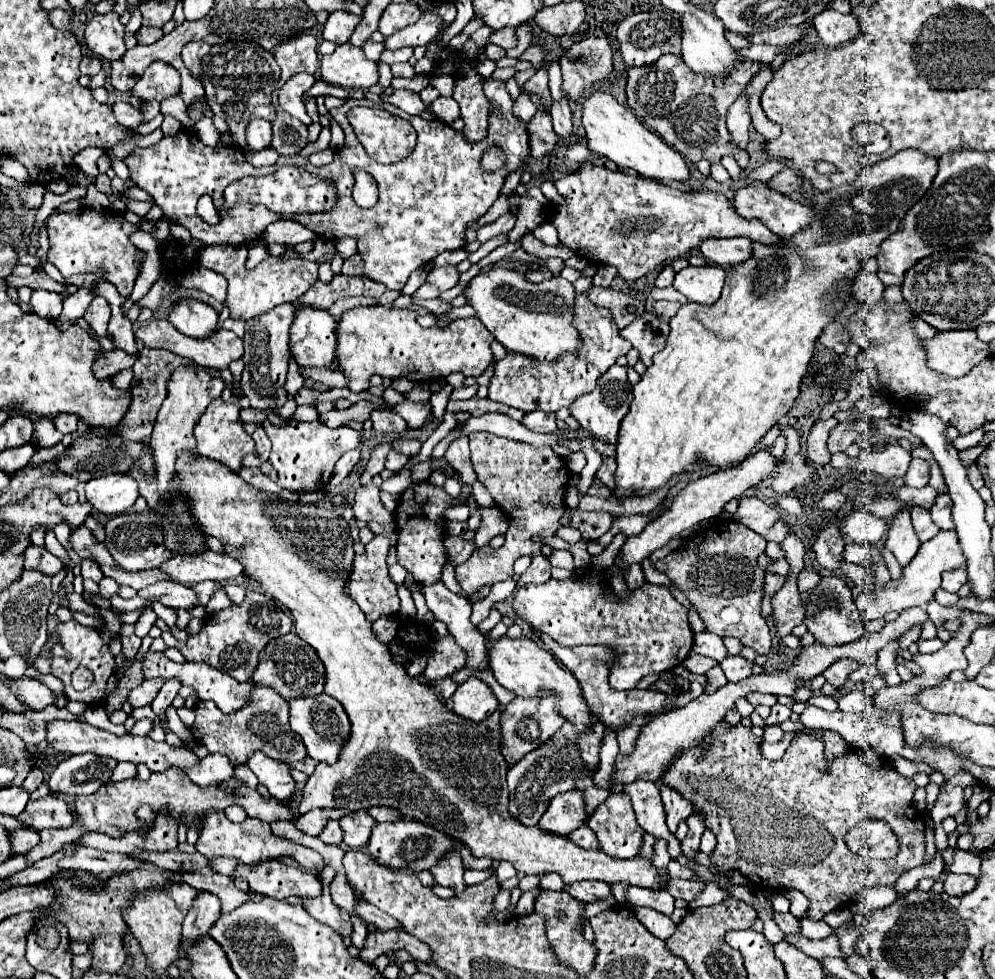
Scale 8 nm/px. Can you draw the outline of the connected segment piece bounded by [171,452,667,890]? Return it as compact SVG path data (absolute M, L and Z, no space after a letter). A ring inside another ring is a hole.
M187 452L179 454L177 478L171 482L171 492L185 492L191 500L191 512L203 532L207 532L207 536L219 538L227 552L239 552L245 574L259 584L263 592L271 594L277 602L291 610L295 618L295 634L315 648L325 666L327 682L323 692L339 700L351 720L351 738L343 746L339 760L335 764L317 764L315 772L309 776L299 806L301 814L313 808L359 810L369 806L391 806L401 810L407 818L435 826L437 830L465 842L473 856L507 860L515 870L525 874L559 872L565 884L579 880L603 880L607 884L625 882L653 890L667 884L653 866L653 858L609 858L601 850L579 848L577 844L571 844L569 838L543 832L539 826L527 828L507 812L507 762L499 752L499 740L491 736L485 722L477 724L463 720L445 708L437 700L435 692L427 688L427 684L411 678L407 668L393 660L389 646L375 638L373 624L367 620L367 616L363 616L363 610L355 604L355 600L351 600L347 584L355 552L353 540L349 536L349 524L339 512L315 504L289 502L277 494L259 492L227 466L203 456L189 456Z

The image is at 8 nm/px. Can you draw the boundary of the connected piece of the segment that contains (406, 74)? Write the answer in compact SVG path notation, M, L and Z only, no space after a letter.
M408 63L393 64L391 71L394 77L413 78L417 74L414 72L413 66Z

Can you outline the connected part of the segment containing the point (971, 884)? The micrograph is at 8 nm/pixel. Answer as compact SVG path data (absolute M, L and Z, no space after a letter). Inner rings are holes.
M947 874L945 878L945 892L951 896L963 896L971 890L975 890L977 880L969 874Z

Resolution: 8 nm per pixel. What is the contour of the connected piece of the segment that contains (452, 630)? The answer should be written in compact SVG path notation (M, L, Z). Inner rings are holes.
M443 582L433 586L425 586L423 596L427 600L429 610L433 612L435 620L447 624L449 634L455 638L457 646L467 654L467 668L471 670L489 670L487 664L487 648L485 636L471 624L471 602L449 588Z

